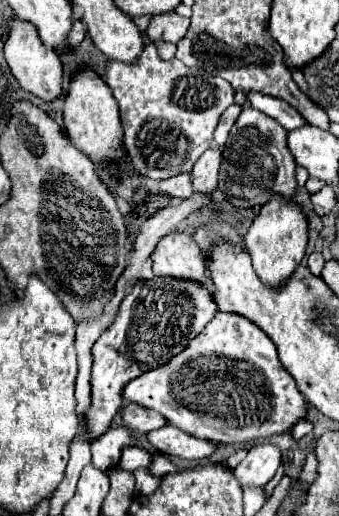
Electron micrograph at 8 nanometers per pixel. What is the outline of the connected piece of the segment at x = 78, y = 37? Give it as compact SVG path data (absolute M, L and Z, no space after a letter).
M75 16L73 18L73 30L69 32L69 36L67 36L67 42L71 44L71 46L79 46L81 44L81 40L83 40L83 32L85 32L85 28L83 28L83 24L81 24L81 20L79 20L79 16Z

